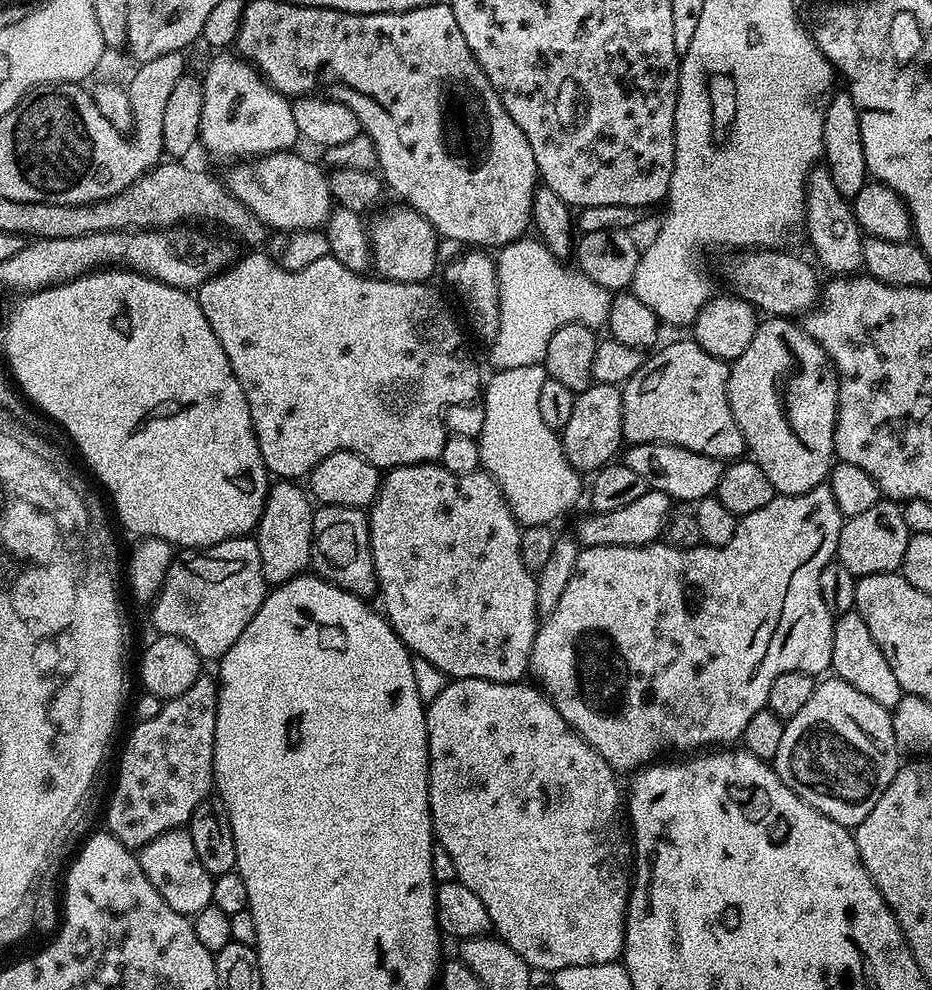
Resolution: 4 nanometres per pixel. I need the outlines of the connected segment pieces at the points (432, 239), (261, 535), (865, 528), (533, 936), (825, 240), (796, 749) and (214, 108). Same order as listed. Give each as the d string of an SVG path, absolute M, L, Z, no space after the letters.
M409 206L402 208L388 208L380 212L367 225L367 235L371 243L371 263L377 268L379 275L386 280L397 280L403 284L415 284L429 279L428 275L436 268L436 227L424 215Z
M277 479L264 499L264 513L254 529L258 554L262 554L262 574L269 585L285 584L307 573L312 562L313 501L299 483Z
M882 498L863 514L854 514L845 519L838 538L835 559L858 578L870 574L900 572L900 563L906 554L909 535L903 507L899 503Z
M470 678L469 680L452 680L445 683L442 694L438 694L433 700L427 701L426 726L428 727L428 805L432 815L434 840L439 847L446 850L446 854L450 854L450 858L454 862L456 879L470 890L474 890L474 894L478 894L478 898L482 901L482 906L486 906L486 914L490 918L495 935L499 939L505 940L510 946L510 950L514 950L519 954L529 968L533 970L541 968L545 974L557 972L566 966L598 966L599 964L611 964L619 961L624 950L624 924L628 920L628 894L632 891L632 878L634 875L634 840L630 835L630 824L626 819L626 808L622 803L622 792L620 796L620 788L616 785L616 780L618 780L617 773L613 772L612 767L569 726L562 718L562 714L558 714L558 710L553 706L547 695L539 687L533 686L531 688L528 682L503 684L493 680Z
M826 166L813 167L808 181L804 183L804 219L803 227L808 227L808 240L812 243L812 252L816 255L815 263L821 269L832 272L833 277L847 276L861 271L864 259L862 246L865 237L860 230L860 223L852 212L849 197L844 196L834 186L834 178Z
M821 679L806 706L802 706L802 710L785 723L774 767L780 781L794 790L798 798L814 806L814 810L826 814L826 818L852 830L862 822L862 818L866 818L866 814L870 814L870 810L874 810L874 802L878 802L886 786L890 786L896 769L902 763L902 753L895 744L892 712L878 706L874 698L866 698L862 690L854 690L850 682L831 679Z
M228 54L213 55L209 66L202 72L202 83L204 86L204 93L202 94L202 122L200 123L200 138L199 143L204 144L204 148L212 156L217 156L220 160L228 160L227 162L236 162L241 158L255 158L257 156L268 156L271 152L287 152L297 147L296 140L301 139L298 126L294 122L294 110L292 109L293 101L289 97L284 96L268 83L263 76L260 75L260 69L248 63L247 60L241 58L239 55L231 54L232 56L224 56Z

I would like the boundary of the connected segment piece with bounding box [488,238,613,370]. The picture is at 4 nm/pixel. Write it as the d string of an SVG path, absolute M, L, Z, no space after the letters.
M521 238L512 244L503 245L495 253L496 273L498 274L498 298L500 299L500 321L498 322L498 334L490 341L492 348L488 352L488 360L493 369L513 368L514 366L530 366L539 364L542 354L554 334L563 324L585 324L593 330L607 325L613 293L608 289L595 284L590 278L586 278L583 272L550 254L546 246L539 239Z

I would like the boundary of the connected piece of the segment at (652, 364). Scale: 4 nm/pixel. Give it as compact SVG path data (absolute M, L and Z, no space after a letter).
M687 339L676 340L665 348L657 347L651 353L653 356L649 355L641 368L622 384L622 430L625 441L628 444L673 444L715 460L731 462L745 455L746 445L728 401L729 365L706 354L695 339Z

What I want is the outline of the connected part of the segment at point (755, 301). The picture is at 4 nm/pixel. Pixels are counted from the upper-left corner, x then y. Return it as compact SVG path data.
M753 248L740 250L728 260L724 272L733 293L769 317L796 318L807 313L817 303L822 291L816 281L817 269L800 256L791 256L780 248Z

